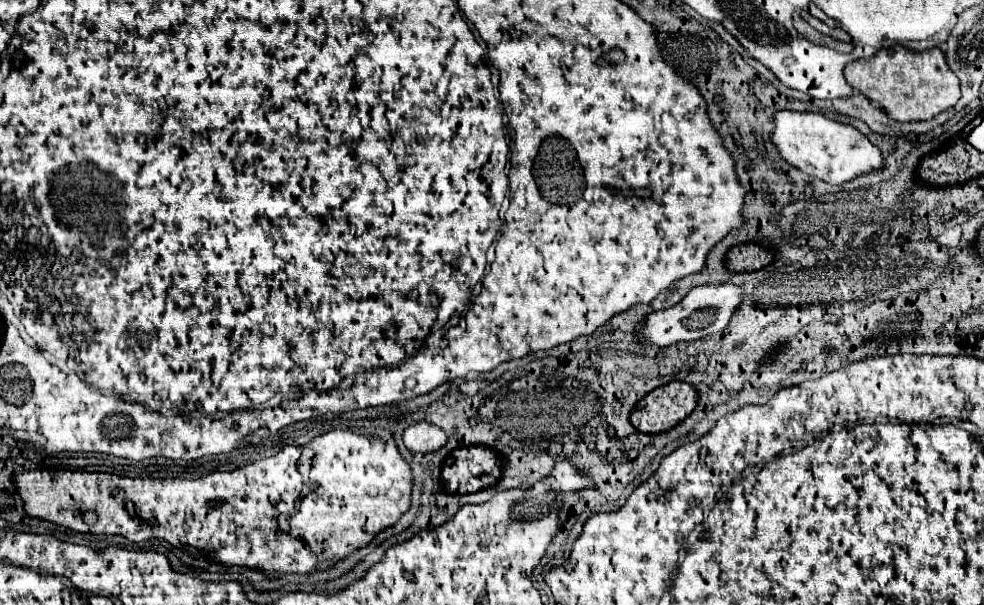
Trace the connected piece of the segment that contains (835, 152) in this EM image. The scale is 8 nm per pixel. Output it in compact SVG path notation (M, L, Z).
M777 112L775 132L771 134L771 138L785 162L829 184L843 184L885 166L881 150L871 144L865 134L849 124L835 122L821 112Z

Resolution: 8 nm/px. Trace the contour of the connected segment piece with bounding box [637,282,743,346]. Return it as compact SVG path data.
M733 282L697 286L677 306L649 314L647 320L641 326L637 326L637 336L643 342L651 342L655 346L661 346L661 340L699 340L709 334L723 332L731 316L741 308L741 302L743 288Z

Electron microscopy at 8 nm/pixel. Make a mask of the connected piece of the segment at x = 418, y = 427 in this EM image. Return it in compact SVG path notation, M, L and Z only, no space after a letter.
M417 422L417 424L411 424L405 434L403 434L403 442L405 446L411 450L411 452L421 452L421 454L427 454L427 452L435 452L435 450L441 450L445 444L447 444L447 434L433 426L433 424L427 424L427 422Z

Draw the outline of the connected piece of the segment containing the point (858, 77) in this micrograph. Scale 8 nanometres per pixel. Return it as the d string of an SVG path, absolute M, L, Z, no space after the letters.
M893 46L879 50L873 58L855 60L845 66L847 82L857 88L871 102L877 102L885 114L895 122L931 120L943 110L957 104L961 98L959 80L945 62L945 54L939 48L925 52L913 52L905 46Z

